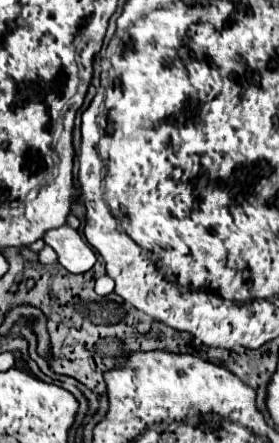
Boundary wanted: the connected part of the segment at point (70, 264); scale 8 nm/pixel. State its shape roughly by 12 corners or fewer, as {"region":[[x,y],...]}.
{"region":[[70,226],[44,234],[58,262],[72,274],[96,264],[96,252]]}

